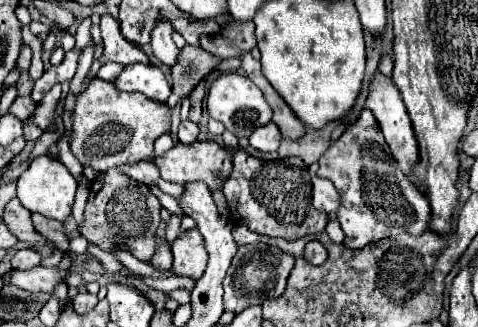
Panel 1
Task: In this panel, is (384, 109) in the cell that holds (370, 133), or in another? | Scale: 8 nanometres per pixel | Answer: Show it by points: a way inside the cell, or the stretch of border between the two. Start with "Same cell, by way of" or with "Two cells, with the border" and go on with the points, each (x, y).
Two cells, with the border (367, 107), (376, 117), (380, 130), (390, 147), (392, 156), (397, 160), (402, 172), (410, 179), (412, 184), (416, 185)

